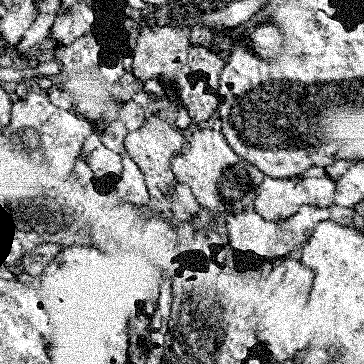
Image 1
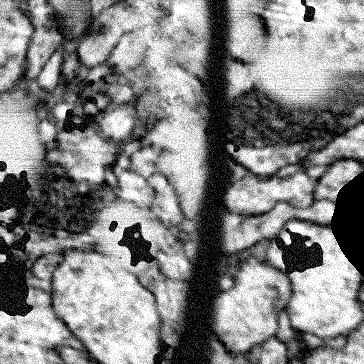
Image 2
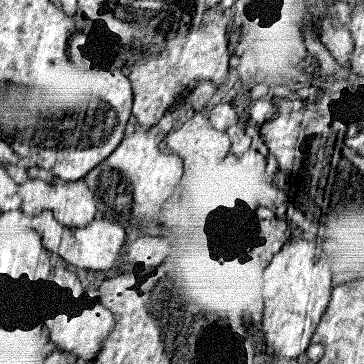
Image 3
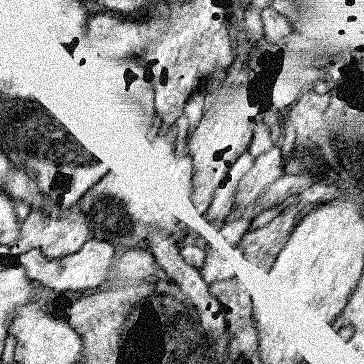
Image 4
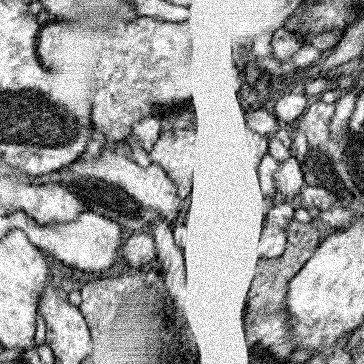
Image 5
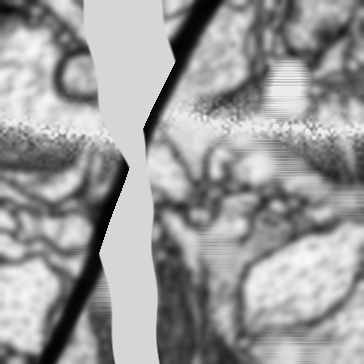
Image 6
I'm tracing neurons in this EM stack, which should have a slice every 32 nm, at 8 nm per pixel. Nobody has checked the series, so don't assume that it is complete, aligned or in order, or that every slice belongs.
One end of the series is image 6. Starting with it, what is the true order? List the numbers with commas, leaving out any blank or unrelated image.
6, 5, 4, 2, 3, 1

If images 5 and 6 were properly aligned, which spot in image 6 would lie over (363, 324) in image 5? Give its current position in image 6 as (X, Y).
(326, 318)

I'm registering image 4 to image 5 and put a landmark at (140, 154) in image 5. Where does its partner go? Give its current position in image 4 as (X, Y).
(182, 141)

